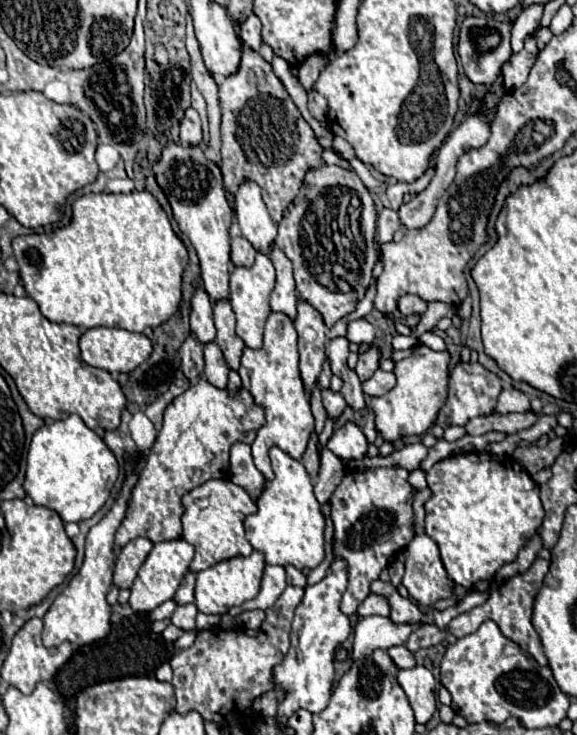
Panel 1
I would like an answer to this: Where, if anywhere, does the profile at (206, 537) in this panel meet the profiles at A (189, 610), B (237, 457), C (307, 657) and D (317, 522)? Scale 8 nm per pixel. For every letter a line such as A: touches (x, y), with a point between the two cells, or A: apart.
A: apart
B: touches (241, 488)
C: apart
D: touches (244, 526)

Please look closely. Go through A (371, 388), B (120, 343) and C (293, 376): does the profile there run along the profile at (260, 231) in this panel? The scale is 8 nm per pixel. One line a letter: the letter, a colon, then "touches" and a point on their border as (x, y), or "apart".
A: apart
B: apart
C: apart

